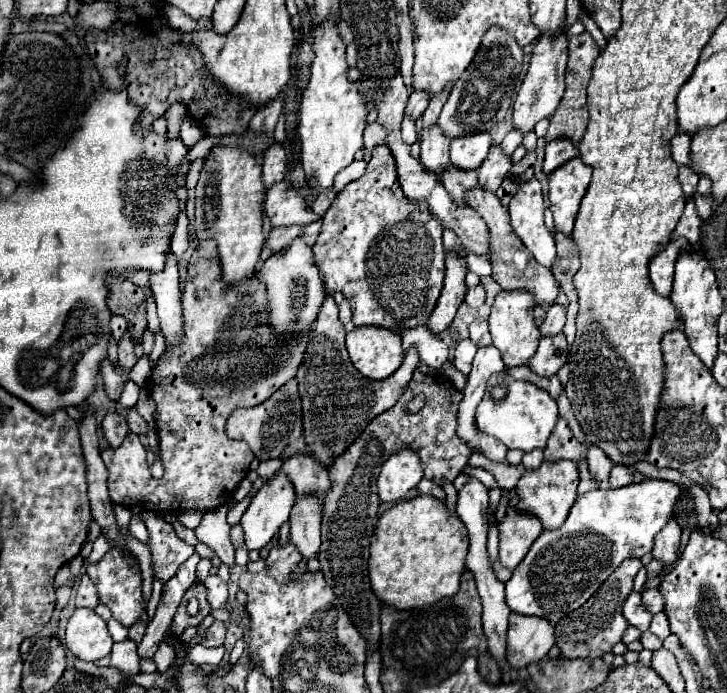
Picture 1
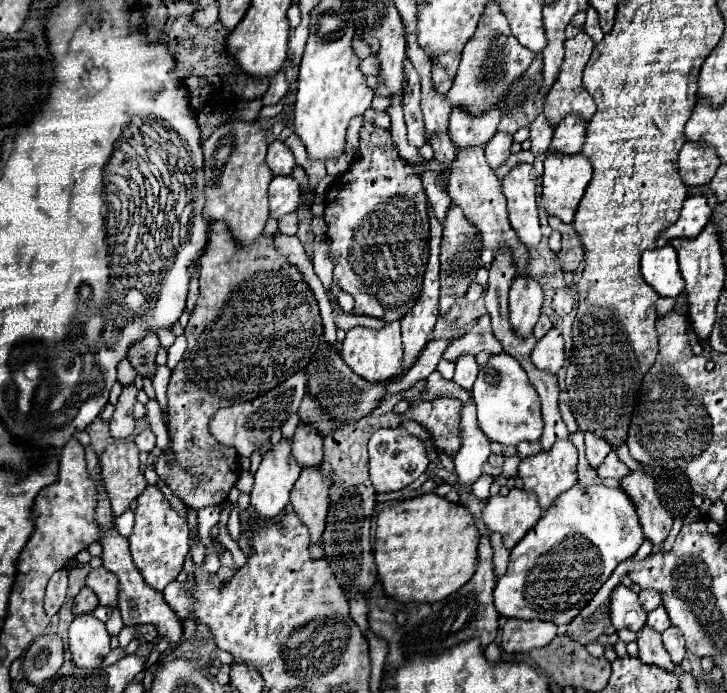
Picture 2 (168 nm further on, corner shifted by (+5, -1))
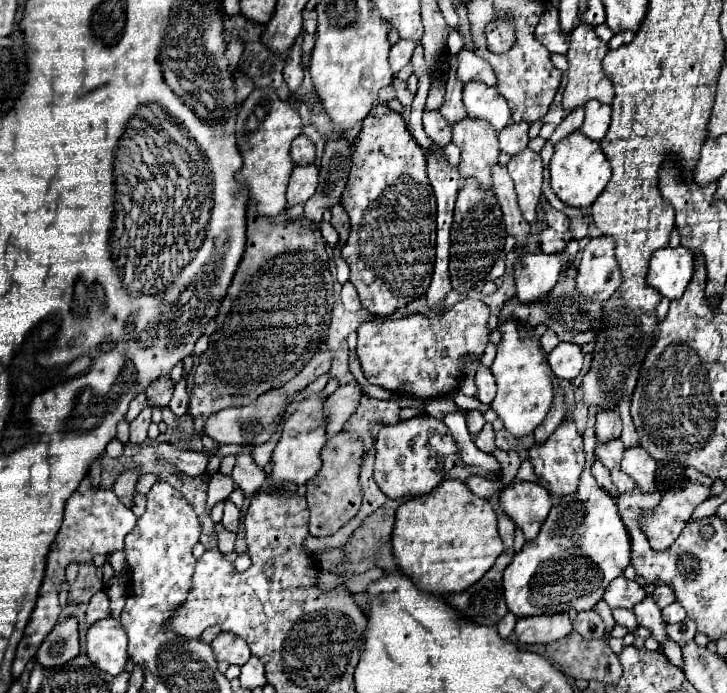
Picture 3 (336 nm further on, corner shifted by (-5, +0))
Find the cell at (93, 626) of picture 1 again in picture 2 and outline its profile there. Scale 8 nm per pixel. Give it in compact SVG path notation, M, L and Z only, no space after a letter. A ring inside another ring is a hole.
M80 614L74 618L68 630L72 662L80 668L100 668L102 660L110 652L110 636L104 622L92 614Z

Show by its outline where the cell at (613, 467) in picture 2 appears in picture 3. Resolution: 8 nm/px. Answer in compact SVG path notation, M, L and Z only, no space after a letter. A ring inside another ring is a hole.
M616 439L612 443L598 443L596 445L596 455L610 471L618 469L620 461L622 461L622 455L624 455L624 445L622 445L620 439Z

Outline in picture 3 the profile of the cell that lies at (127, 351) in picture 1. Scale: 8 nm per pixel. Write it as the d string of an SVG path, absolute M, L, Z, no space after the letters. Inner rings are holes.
M146 405L140 415L130 423L130 443L142 443L146 439L150 425L150 407Z

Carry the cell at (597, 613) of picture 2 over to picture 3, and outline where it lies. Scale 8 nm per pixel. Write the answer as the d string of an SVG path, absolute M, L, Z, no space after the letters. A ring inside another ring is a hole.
M686 483L682 489L664 491L658 507L640 519L640 527L644 527L650 545L660 551L672 545L684 525L690 521L696 505L700 505L708 497L710 489L700 483Z

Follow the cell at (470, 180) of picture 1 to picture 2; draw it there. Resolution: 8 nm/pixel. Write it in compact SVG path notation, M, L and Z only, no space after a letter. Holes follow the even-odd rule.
M434 136L434 140L430 140L430 146L434 148L434 160L438 160L444 166L450 166L456 158L456 148L450 140L450 136Z

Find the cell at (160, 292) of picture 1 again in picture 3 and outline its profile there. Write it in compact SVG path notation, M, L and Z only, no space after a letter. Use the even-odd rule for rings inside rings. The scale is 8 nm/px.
M182 373L180 381L176 383L172 401L170 401L170 409L172 409L174 415L184 415L186 409L188 409L188 387L186 387L186 381L188 381L188 375Z

